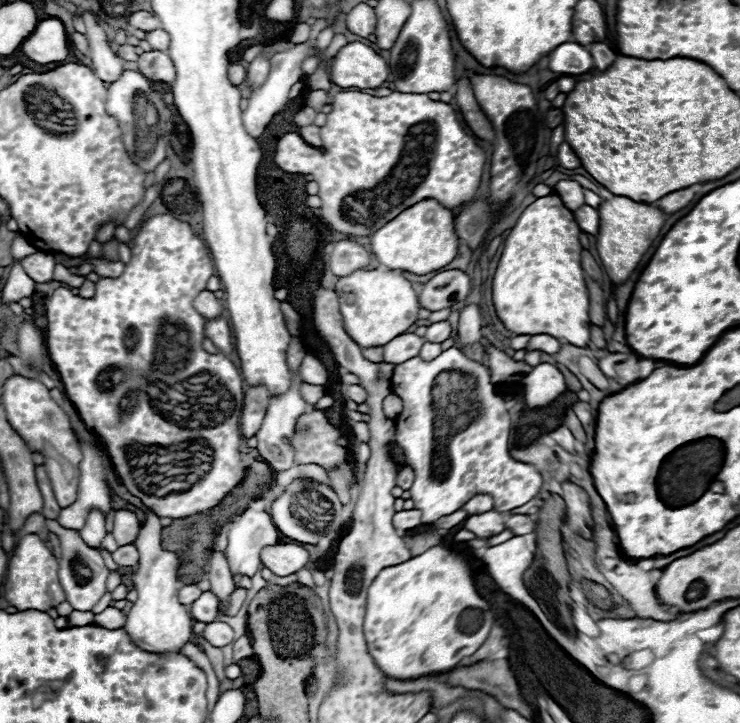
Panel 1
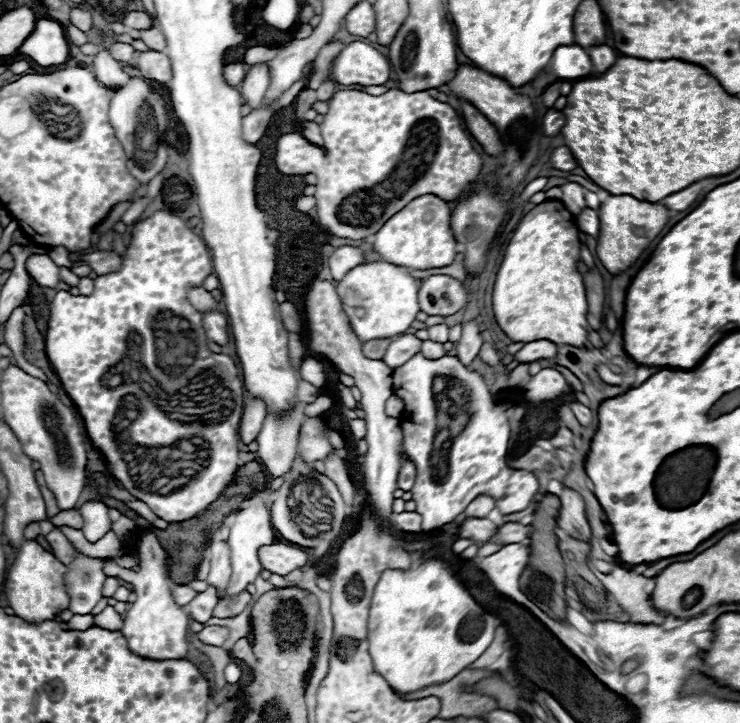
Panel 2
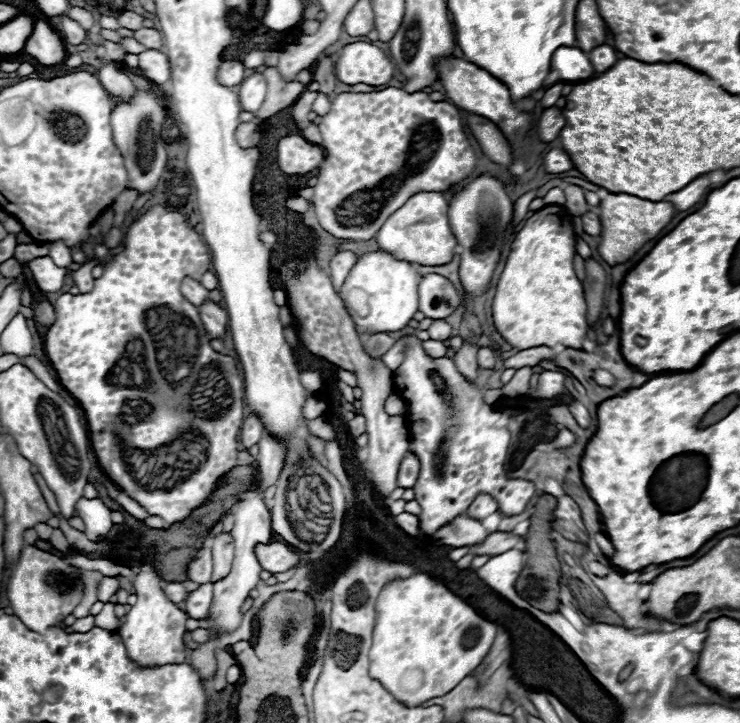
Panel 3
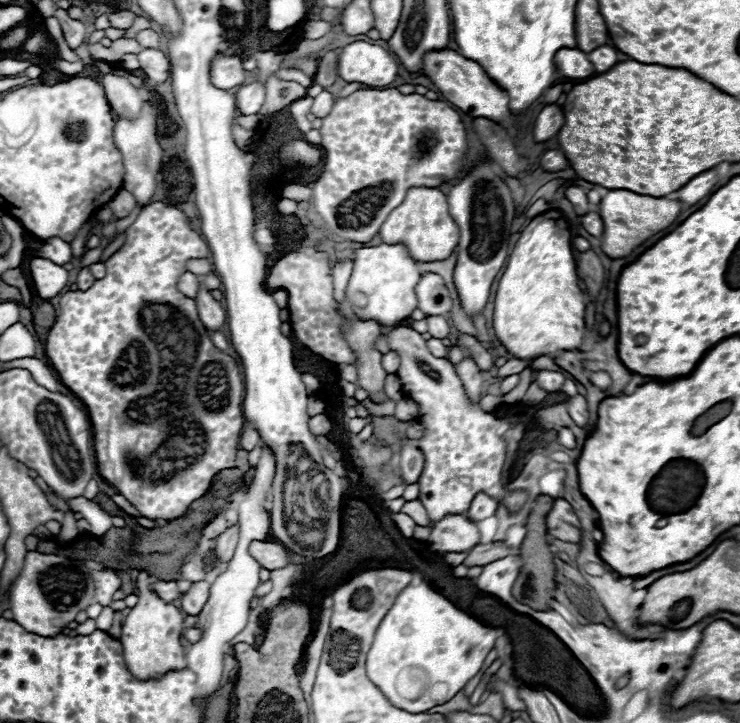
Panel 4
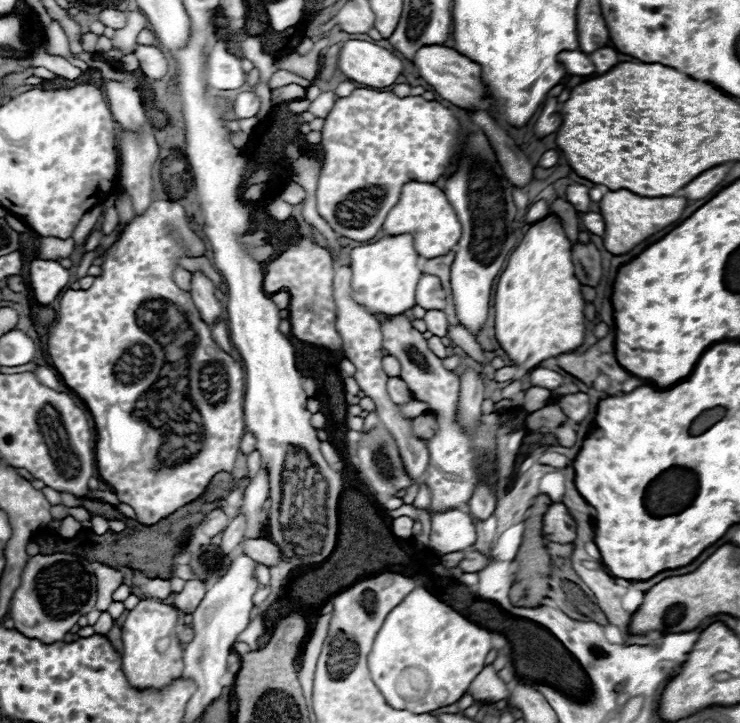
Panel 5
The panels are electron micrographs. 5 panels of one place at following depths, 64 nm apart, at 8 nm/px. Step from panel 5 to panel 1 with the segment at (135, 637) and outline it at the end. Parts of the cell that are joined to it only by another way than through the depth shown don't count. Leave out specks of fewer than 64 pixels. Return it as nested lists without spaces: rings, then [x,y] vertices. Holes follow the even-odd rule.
[[[142,548],[140,550],[140,562],[138,572],[132,574],[134,588],[138,590],[138,602],[134,602],[132,610],[126,614],[126,632],[130,638],[146,652],[178,652],[184,642],[192,636],[194,618],[190,610],[180,604],[178,590],[182,588],[182,582],[178,580],[178,566],[180,556],[176,552],[158,550],[158,548]]]

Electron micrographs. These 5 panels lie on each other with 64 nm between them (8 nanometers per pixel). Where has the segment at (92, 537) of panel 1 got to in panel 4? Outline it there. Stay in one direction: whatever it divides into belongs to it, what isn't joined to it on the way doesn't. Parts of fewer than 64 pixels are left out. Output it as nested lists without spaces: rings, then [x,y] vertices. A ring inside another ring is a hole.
[[[80,496],[70,502],[70,508],[84,516],[84,520],[94,528],[94,536],[102,536],[112,528],[112,516],[106,510],[102,510],[100,504],[96,504],[94,500]]]

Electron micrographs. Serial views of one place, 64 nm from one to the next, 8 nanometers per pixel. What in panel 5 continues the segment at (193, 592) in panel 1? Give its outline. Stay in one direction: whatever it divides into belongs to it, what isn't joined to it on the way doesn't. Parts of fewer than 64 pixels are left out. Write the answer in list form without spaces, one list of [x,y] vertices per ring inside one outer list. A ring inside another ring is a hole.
[[[146,578],[138,590],[146,596],[152,596],[152,598],[168,598],[172,594],[172,588],[170,588],[170,580],[162,580],[162,578]]]

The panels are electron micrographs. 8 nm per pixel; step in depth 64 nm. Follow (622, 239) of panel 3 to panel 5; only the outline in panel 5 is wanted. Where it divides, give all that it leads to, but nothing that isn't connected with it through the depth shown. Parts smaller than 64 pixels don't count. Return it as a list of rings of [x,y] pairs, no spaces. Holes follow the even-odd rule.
[[[610,190],[600,200],[600,214],[606,224],[604,232],[604,248],[616,256],[630,252],[636,244],[640,244],[644,238],[664,230],[672,222],[680,218],[684,212],[688,200],[686,198],[674,198],[674,196],[660,196],[660,198],[648,198],[632,194],[630,190]]]

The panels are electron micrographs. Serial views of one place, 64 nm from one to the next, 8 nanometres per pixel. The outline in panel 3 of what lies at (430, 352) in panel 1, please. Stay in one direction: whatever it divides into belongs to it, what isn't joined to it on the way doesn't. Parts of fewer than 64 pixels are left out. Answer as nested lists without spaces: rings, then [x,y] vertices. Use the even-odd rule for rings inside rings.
[[[426,340],[426,342],[422,342],[422,346],[424,346],[426,354],[432,356],[432,358],[442,358],[448,352],[448,348],[444,346],[444,342],[438,342],[438,340]]]

